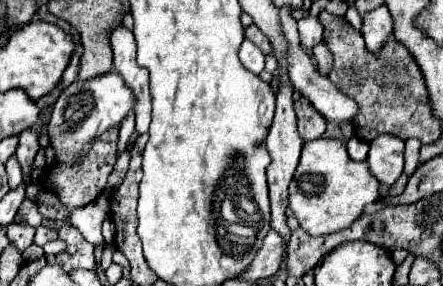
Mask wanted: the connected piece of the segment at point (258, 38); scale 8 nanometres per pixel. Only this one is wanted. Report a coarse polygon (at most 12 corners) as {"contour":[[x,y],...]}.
{"contour":[[257,25],[245,27],[245,39],[261,47],[263,53],[271,53],[267,37]]}

